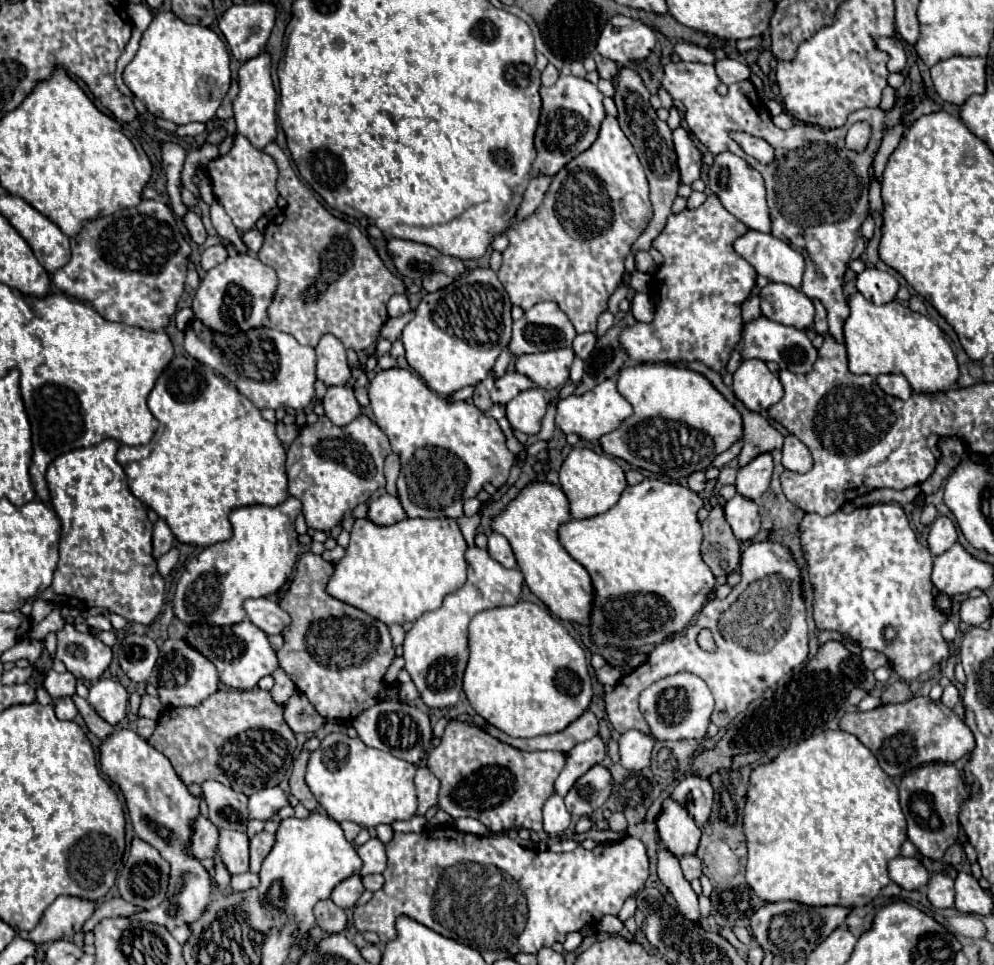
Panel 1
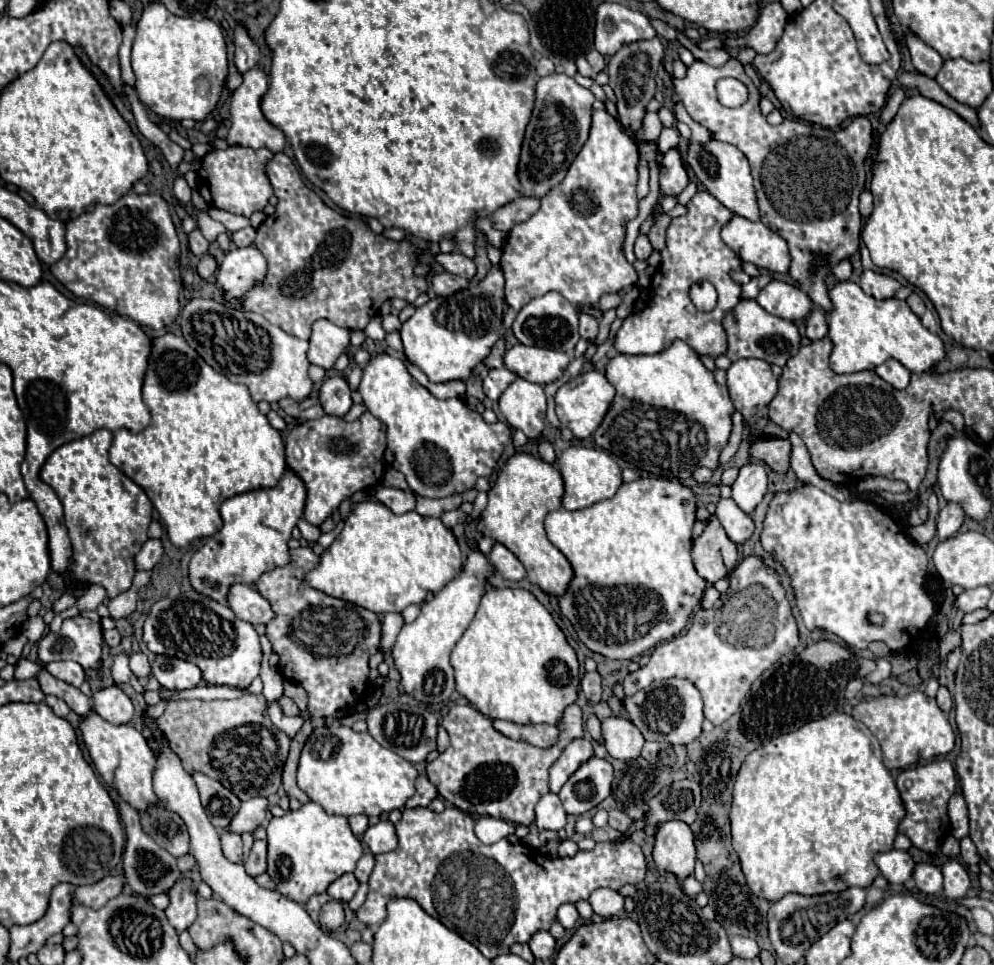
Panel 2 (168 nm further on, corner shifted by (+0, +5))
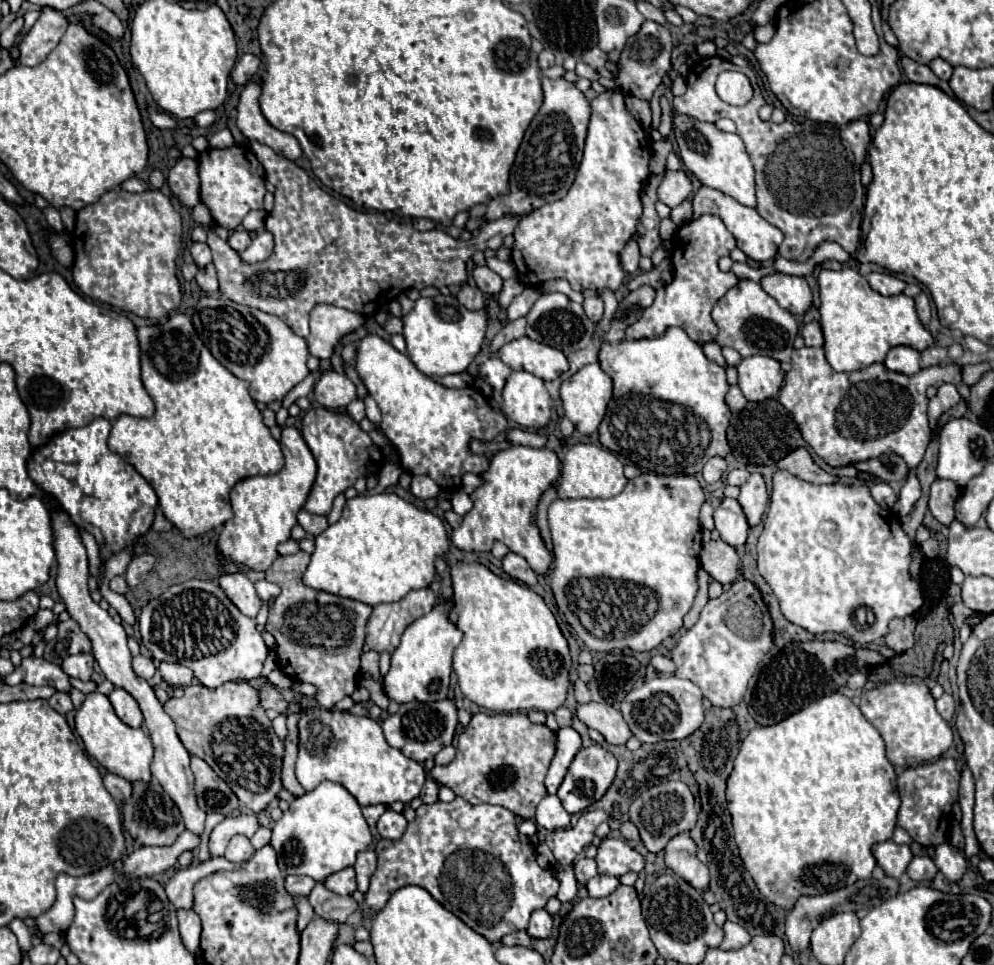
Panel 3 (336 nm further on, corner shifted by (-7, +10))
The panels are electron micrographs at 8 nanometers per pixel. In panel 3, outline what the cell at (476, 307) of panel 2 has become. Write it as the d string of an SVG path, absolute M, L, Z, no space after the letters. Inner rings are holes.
M452 296L418 298L412 312L404 316L404 338L408 356L416 368L426 376L446 376L466 372L476 354L480 352L488 328L488 310L468 310Z

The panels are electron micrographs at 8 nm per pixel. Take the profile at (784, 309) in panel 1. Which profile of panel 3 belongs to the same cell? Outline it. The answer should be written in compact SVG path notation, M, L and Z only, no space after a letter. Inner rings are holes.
M770 274L760 282L762 290L770 294L780 308L796 314L806 314L812 306L812 290L806 278L786 276L786 274Z

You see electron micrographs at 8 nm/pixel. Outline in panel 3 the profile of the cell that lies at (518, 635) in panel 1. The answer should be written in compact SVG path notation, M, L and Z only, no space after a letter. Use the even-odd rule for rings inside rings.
M458 562L452 566L454 582L454 612L452 620L464 632L460 646L454 650L454 672L458 674L458 686L462 694L482 708L492 712L528 712L542 710L554 712L566 702L570 686L572 656L568 640L560 632L560 626L546 606L544 598L530 586L516 580L502 580L482 564Z

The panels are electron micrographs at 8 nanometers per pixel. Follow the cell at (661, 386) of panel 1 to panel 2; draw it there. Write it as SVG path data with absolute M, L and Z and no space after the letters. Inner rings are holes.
M675 339L665 351L655 355L623 355L617 353L605 367L607 381L615 387L615 399L595 429L593 439L605 451L665 479L689 479L697 467L719 467L719 455L729 441L733 405L727 387L717 385L713 373L701 363L699 355L683 341Z

